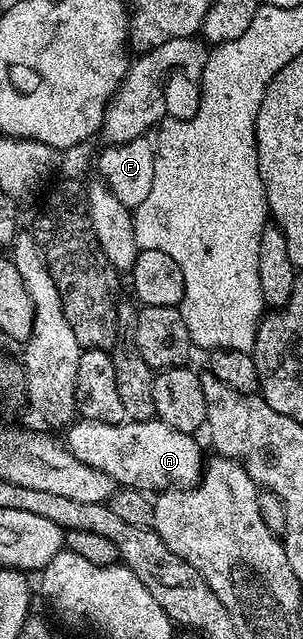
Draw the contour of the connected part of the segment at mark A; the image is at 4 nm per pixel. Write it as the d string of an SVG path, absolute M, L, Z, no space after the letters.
M156 417L142 423L126 421L115 425L78 418L63 435L65 446L79 461L107 473L122 488L144 493L196 487L200 483L203 458L195 440L193 435L171 429Z

